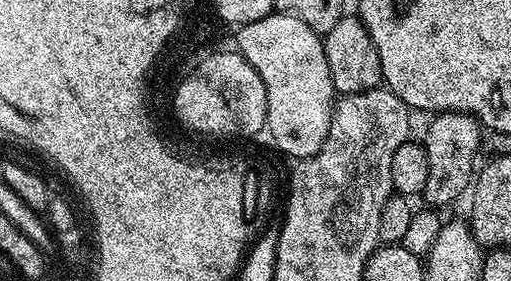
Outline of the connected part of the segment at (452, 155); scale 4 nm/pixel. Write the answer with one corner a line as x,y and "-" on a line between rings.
444,111
433,116
431,124
425,127
424,146
428,153
428,185
424,185
421,198
431,208
441,209
454,203
462,194
467,194
476,175
474,158
482,143
484,128
481,123
465,111

